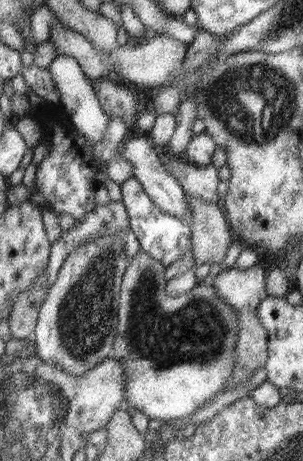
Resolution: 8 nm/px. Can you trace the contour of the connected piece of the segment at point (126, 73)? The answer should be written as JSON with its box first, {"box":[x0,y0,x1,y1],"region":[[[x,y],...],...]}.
{"box":[48,19,190,91],"region":[[[53,19],[51,28],[53,28],[51,29],[51,39],[48,41],[53,44],[57,54],[75,58],[83,72],[90,79],[98,79],[99,77],[115,74],[129,83],[137,84],[140,88],[148,91],[152,87],[161,88],[163,84],[169,84],[171,78],[176,73],[181,72],[186,64],[186,54],[190,48],[190,45],[179,41],[174,36],[156,33],[156,35],[150,36],[145,43],[140,45],[117,44],[117,47],[111,49],[111,53],[109,53],[109,51],[97,49],[85,35],[67,28],[59,19]]]}

